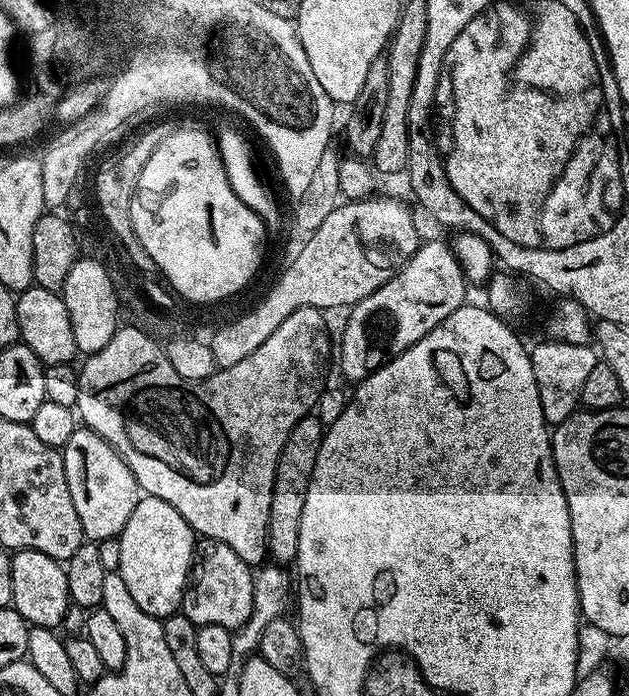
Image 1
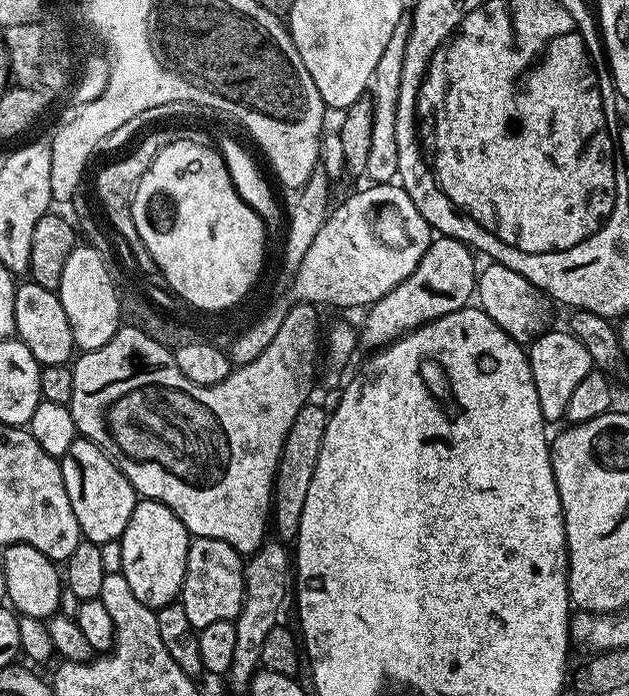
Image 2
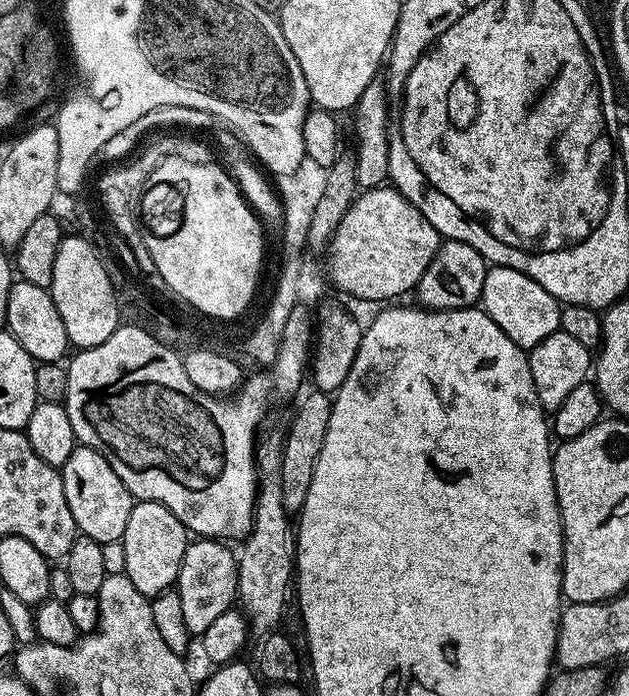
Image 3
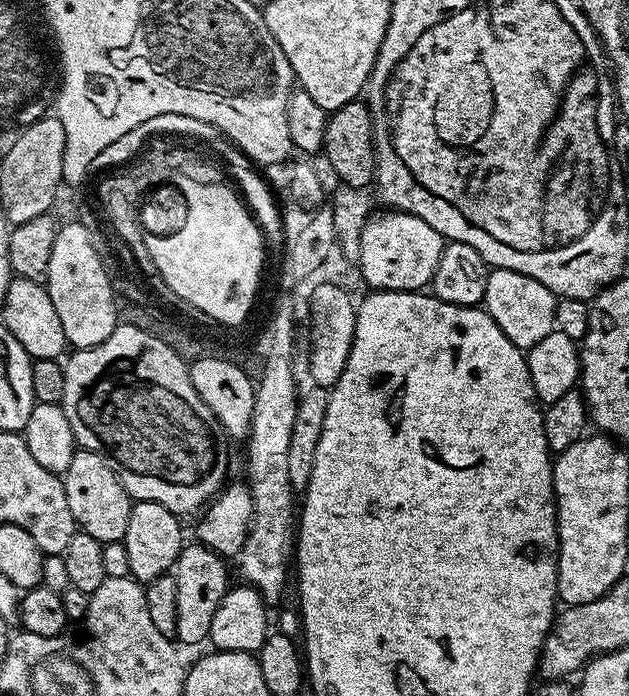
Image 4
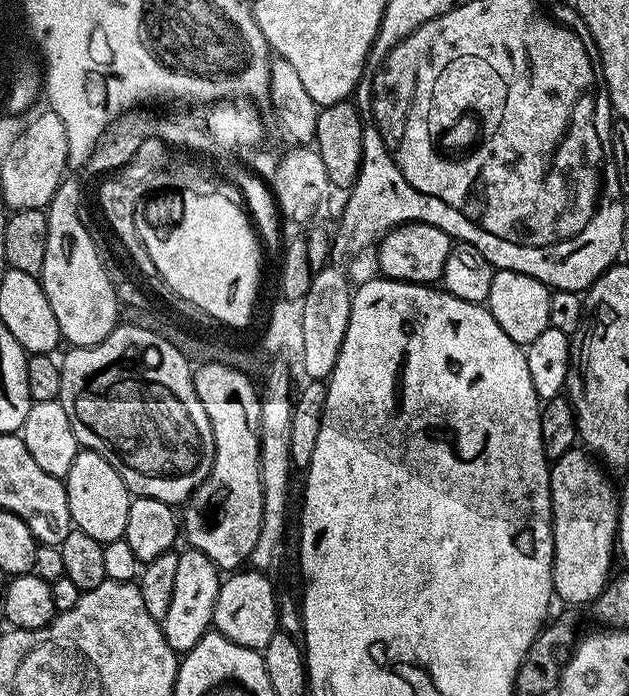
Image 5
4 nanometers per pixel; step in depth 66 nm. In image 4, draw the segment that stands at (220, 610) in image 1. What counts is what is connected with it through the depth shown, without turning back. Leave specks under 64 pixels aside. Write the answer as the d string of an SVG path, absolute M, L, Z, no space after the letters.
M188 542L181 548L180 557L174 565L174 575L178 582L175 639L181 645L200 644L208 640L210 622L214 622L214 610L218 610L222 598L230 587L228 568L224 564L227 564L225 557L218 555L213 548L208 548L202 543Z

